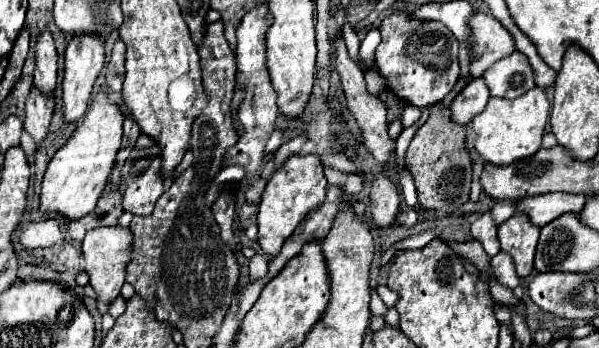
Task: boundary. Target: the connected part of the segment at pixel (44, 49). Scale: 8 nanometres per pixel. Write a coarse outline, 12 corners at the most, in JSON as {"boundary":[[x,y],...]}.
{"boundary":[[48,29],[36,41],[34,85],[56,87],[56,47]]}

